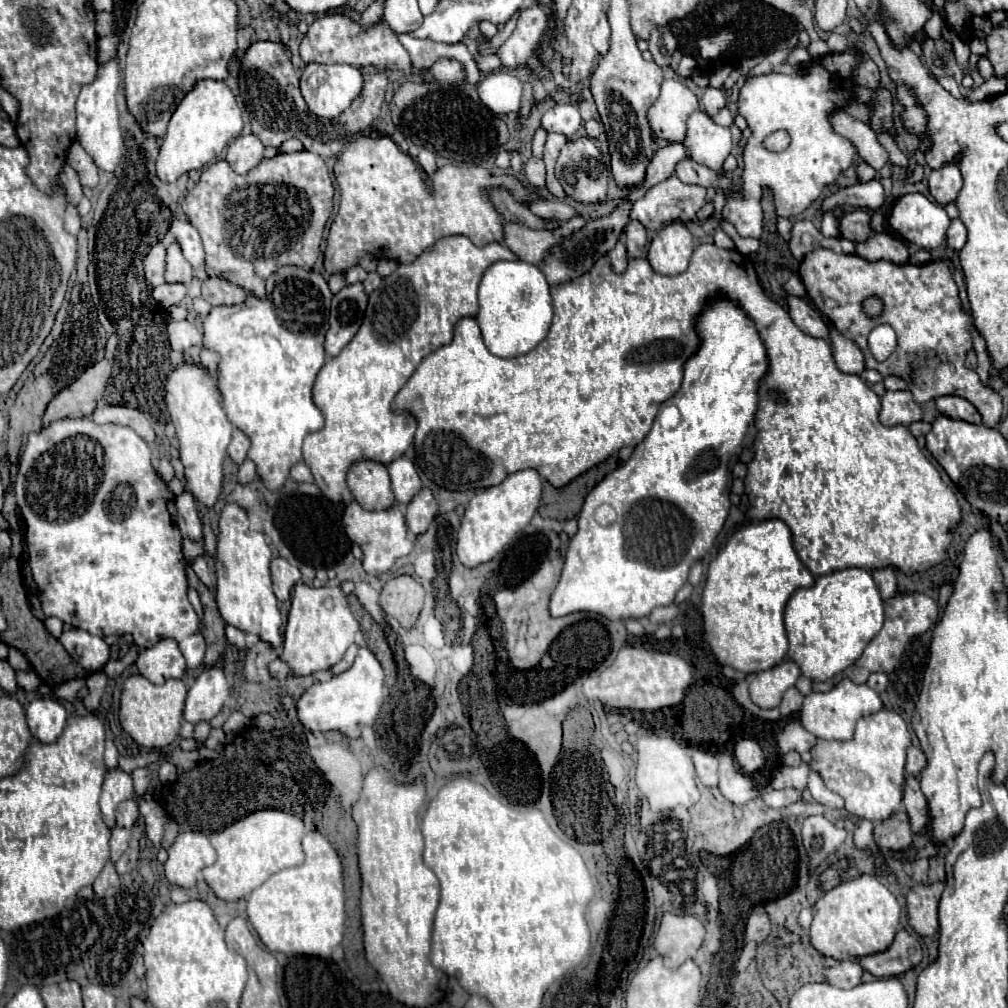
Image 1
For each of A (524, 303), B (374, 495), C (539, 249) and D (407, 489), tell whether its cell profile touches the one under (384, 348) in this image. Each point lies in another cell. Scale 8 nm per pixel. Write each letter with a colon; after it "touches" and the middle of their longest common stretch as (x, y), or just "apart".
A: touches (482, 277)
B: touches (350, 466)
C: touches (510, 249)
D: touches (396, 458)

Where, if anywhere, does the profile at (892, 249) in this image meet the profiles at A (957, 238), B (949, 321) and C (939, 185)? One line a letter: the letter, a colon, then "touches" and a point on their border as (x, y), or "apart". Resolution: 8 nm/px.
A: apart
B: touches (879, 260)
C: apart

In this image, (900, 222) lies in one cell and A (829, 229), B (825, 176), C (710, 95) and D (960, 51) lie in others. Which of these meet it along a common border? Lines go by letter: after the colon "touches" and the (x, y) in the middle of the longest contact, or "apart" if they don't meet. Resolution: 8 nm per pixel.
A: apart
B: apart
C: apart
D: apart

